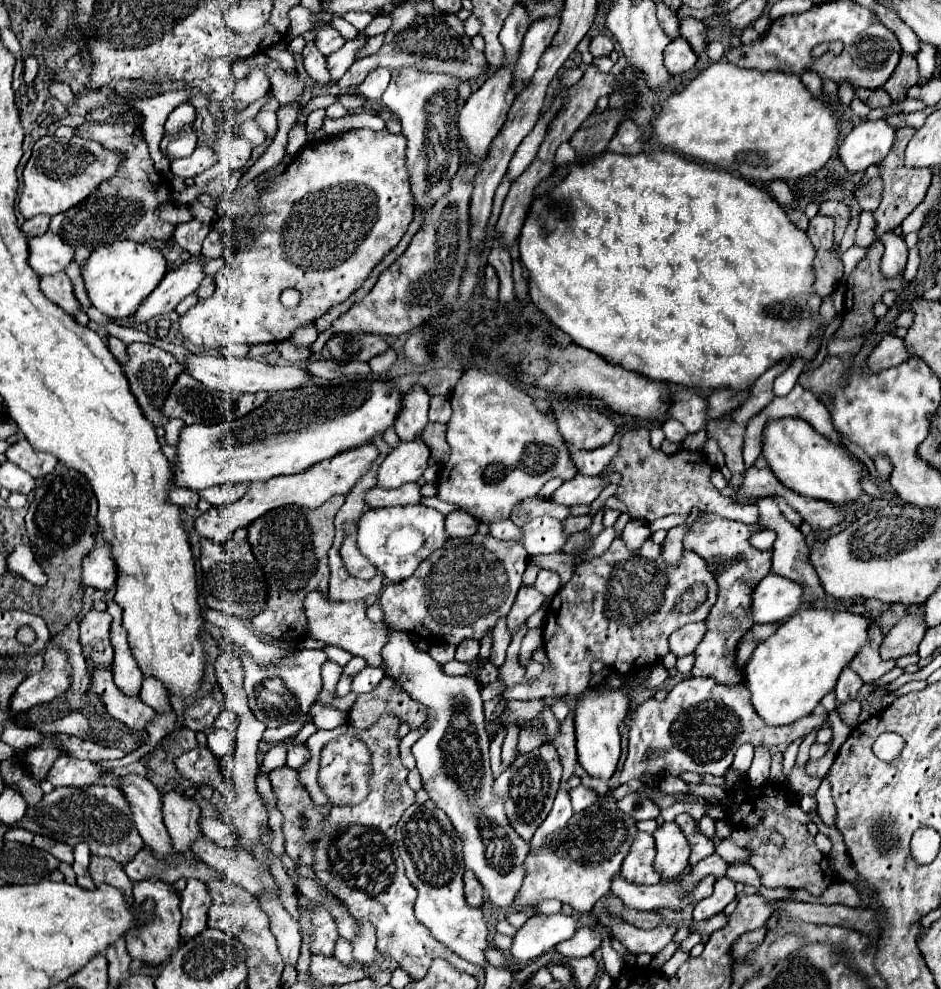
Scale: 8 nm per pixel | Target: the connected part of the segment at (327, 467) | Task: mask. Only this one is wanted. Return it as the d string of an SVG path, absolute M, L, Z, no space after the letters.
M368 443L366 447L358 447L358 451L346 451L342 455L336 455L334 459L328 459L326 463L318 463L318 467L310 467L310 471L302 471L302 475L282 475L278 479L252 483L246 495L238 499L238 503L230 503L226 507L210 507L206 513L202 513L196 519L194 527L200 533L200 537L208 537L216 543L222 543L230 539L238 527L248 527L254 519L258 519L270 509L276 509L282 505L318 507L336 493L346 495L360 481L360 477L372 467L378 455L380 451L372 443Z

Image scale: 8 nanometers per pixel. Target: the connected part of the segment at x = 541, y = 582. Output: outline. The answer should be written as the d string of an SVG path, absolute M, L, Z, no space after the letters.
M542 569L542 571L538 573L538 579L536 579L534 587L536 587L542 595L552 597L552 595L560 589L560 577L558 577L558 573L554 573L554 571Z

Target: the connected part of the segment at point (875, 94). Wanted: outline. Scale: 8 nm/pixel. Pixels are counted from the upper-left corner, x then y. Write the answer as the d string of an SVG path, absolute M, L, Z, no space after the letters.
M856 89L856 97L864 101L868 107L888 107L892 103L890 95L884 89Z

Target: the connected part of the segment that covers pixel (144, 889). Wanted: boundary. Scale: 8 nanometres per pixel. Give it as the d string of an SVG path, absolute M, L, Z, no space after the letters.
M146 879L146 881L140 881L134 885L136 903L144 901L146 897L152 897L156 901L156 911L154 911L156 917L154 917L154 921L138 927L138 931L134 931L134 935L130 935L130 941L126 941L126 949L132 959L138 959L150 967L160 967L160 965L166 965L170 961L174 949L180 947L180 935L178 935L178 929L182 923L182 913L178 909L180 899L172 891L172 885L158 881L158 879Z

